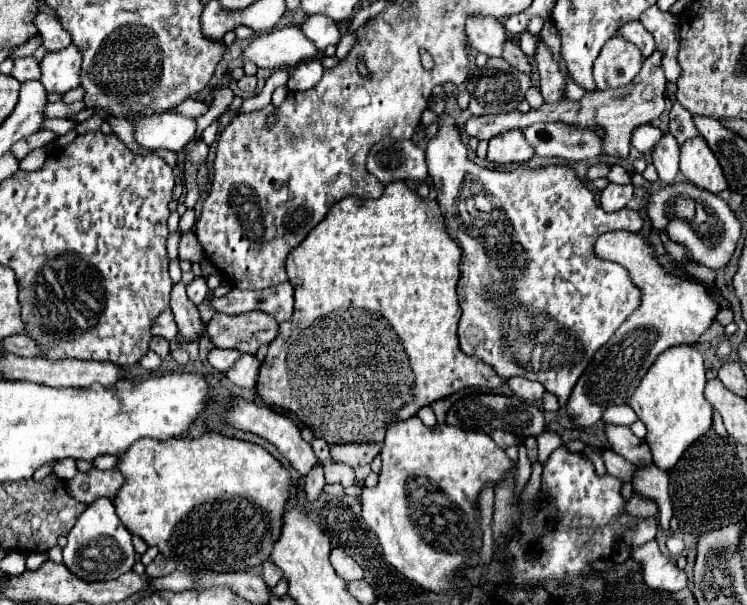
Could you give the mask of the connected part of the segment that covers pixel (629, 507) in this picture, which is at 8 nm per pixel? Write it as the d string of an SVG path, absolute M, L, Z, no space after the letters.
M634 493L630 500L627 501L624 511L628 515L632 515L632 517L638 517L638 519L650 519L650 517L656 517L658 507L656 507L656 503L644 501L642 497Z

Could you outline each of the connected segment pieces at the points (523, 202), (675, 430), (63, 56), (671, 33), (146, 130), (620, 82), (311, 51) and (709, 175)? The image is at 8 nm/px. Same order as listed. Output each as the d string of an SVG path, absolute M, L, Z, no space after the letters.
M446 113L438 115L438 125L440 125L440 133L438 137L434 137L428 143L426 149L426 163L428 163L428 173L432 177L434 189L436 189L436 201L440 205L440 211L444 215L446 221L446 231L448 235L454 239L454 243L460 247L462 251L462 261L460 261L460 281L458 281L458 297L460 297L460 307L462 307L462 317L458 321L458 341L460 341L460 349L466 355L478 357L480 361L488 363L502 379L510 379L514 375L520 375L524 379L530 381L538 381L546 387L548 393L558 397L560 407L566 405L578 377L582 375L582 371L586 369L588 361L592 359L594 351L606 343L610 339L610 335L614 335L614 331L618 329L618 325L626 319L626 315L630 315L630 311L634 311L634 307L638 305L638 289L630 283L630 277L626 275L624 267L618 267L616 263L602 263L600 259L594 259L594 239L598 239L598 235L602 235L602 231L614 231L614 229L624 229L630 233L636 233L642 229L644 219L638 211L632 209L618 209L614 213L604 211L600 205L596 205L594 201L594 193L578 179L576 171L570 167L560 167L560 165L550 165L550 167L540 167L540 169L514 169L514 171L498 171L498 169L488 169L486 165L478 165L474 161L468 159L466 155L466 147L460 141L460 133L454 127L454 119Z
M674 345L668 351L660 353L652 367L642 377L638 391L634 391L626 405L630 405L640 421L646 425L648 435L646 443L650 445L654 465L662 471L670 471L670 467L680 459L682 451L700 439L712 427L712 407L704 397L706 385L706 369L702 353L696 345Z
M70 45L66 49L46 53L40 59L40 83L48 93L66 93L78 87L78 67L80 67L80 51Z
M656 5L646 9L640 15L640 23L652 33L652 37L656 39L656 47L658 51L664 53L664 71L666 71L666 79L676 83L682 75L682 67L676 59L678 53L678 41L680 41L680 21L676 15L672 13L664 13L660 11Z
M178 113L146 117L136 121L134 127L136 127L136 141L148 151L168 149L178 153L196 135L196 119Z
M616 35L608 39L594 61L594 81L598 89L620 89L628 85L642 67L642 53L638 47Z
M286 25L284 29L274 29L270 33L264 33L256 37L242 53L244 61L252 61L260 69L280 69L280 67L296 67L298 63L312 59L318 55L318 49L310 39L306 39L300 31L300 25Z
M702 137L688 139L680 147L680 171L688 181L710 193L726 189L722 167Z

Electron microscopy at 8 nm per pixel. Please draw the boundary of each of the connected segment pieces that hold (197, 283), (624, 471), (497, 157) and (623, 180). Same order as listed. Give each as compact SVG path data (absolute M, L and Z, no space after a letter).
M196 277L196 279L188 285L188 297L190 297L196 305L200 305L200 303L204 301L206 293L208 293L208 285L206 285L206 279L204 279L204 277Z
M606 449L604 453L602 453L602 457L604 457L604 463L606 463L606 471L610 473L610 475L614 475L614 477L618 477L618 479L622 479L622 481L630 481L632 479L632 473L634 473L634 465L632 463L628 463L626 459L622 459L620 455L616 455L614 451L610 451L610 449Z
M510 129L488 143L488 161L494 163L524 163L534 157L534 149L522 135L522 129Z
M613 165L607 175L607 179L609 180L609 182L618 183L621 185L631 183L631 176L626 172L628 171L622 166Z

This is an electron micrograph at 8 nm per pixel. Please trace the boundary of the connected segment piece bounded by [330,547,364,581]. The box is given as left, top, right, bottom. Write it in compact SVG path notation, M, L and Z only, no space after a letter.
M340 547L332 549L330 561L332 561L336 573L338 573L344 581L356 581L356 579L362 579L362 577L364 577L362 567L360 567L350 555L342 555L342 549L340 549Z

